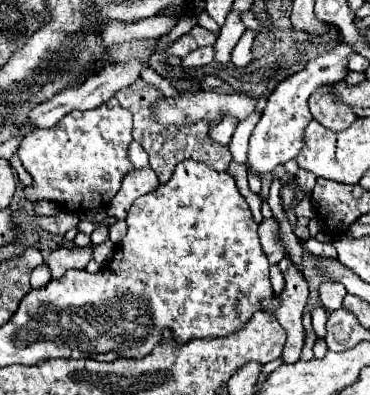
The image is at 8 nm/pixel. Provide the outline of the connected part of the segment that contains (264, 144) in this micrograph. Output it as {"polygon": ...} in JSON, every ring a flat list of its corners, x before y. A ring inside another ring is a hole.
{"polygon":[[338,42,334,46,334,50,324,52,316,60,308,62,308,66,302,72,298,72,278,84,278,88,270,94,264,114,250,136,246,163,250,164,250,168,254,172,258,172,258,174,272,172,276,166,286,164,288,160,292,160,300,154,300,150,304,148,304,130,306,130,308,122,312,120,312,114,308,110,308,98,318,86,336,84,338,80,342,80,346,76,350,54,354,54,354,50,346,42]]}

